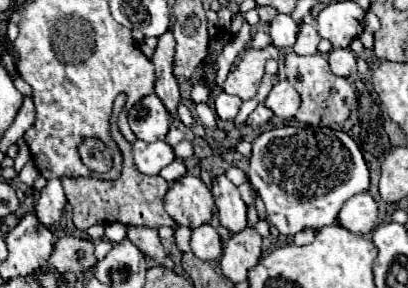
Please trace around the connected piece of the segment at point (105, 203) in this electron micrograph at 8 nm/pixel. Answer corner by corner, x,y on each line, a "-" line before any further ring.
119,94
113,103
113,113
110,117
110,137
116,141
124,161
122,161
122,173
114,181
102,181
94,177
78,177
78,179
62,179
64,193
68,203
72,205
72,221
76,229
88,229
92,225
108,225
108,223
124,223
124,225
142,225
158,229
162,225
176,225
174,219
164,211
164,195
168,191
168,183
162,177
150,177
142,175
134,163
132,163
132,147
130,143
120,135
117,127
117,119
126,103
126,95

